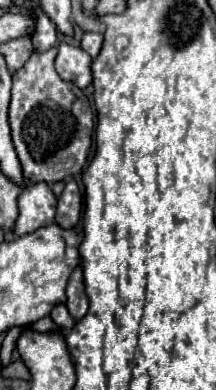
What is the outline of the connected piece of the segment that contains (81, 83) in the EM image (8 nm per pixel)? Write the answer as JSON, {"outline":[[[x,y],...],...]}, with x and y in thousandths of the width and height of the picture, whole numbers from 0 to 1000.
{"outline":[[[315,110],[269,115],[269,141],[259,141],[250,167],[259,167],[269,192],[296,208],[324,208],[370,228],[417,218],[426,213],[417,162],[426,162],[426,151],[370,121],[343,121]]]}

